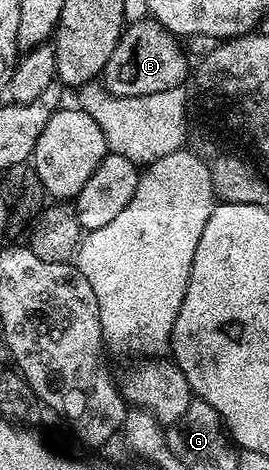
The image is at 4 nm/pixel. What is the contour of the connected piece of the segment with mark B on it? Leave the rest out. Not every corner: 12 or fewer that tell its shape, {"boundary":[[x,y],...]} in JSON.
{"boundary":[[157,20],[123,29],[102,73],[111,96],[179,88],[181,41]]}

